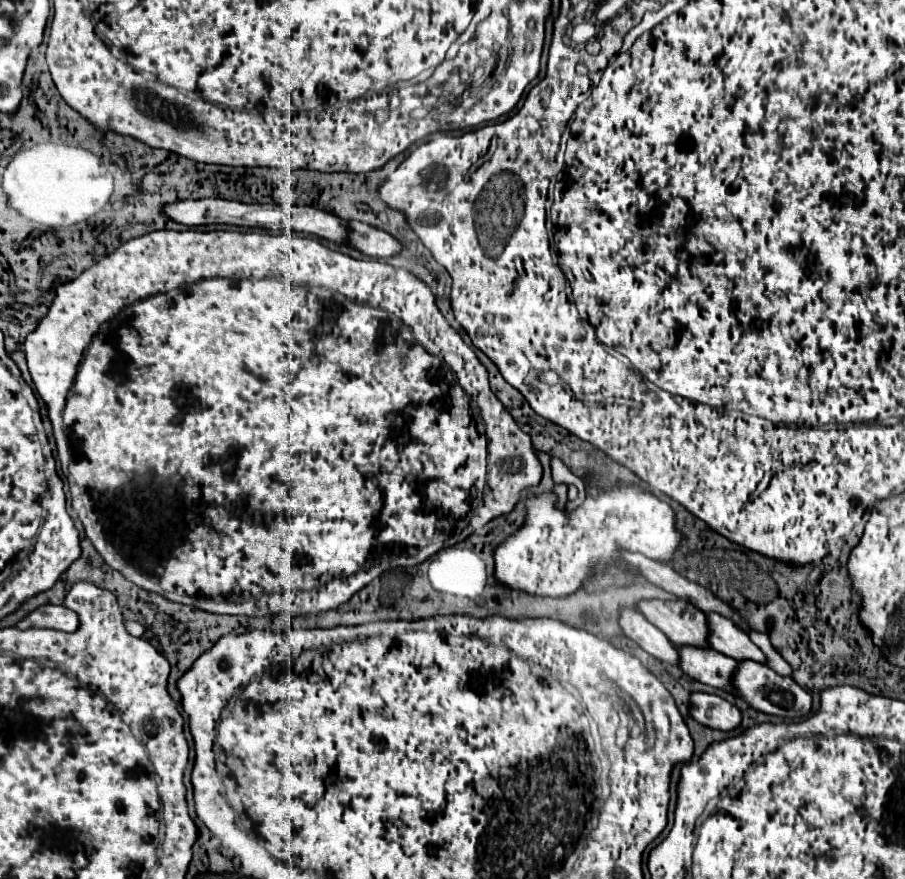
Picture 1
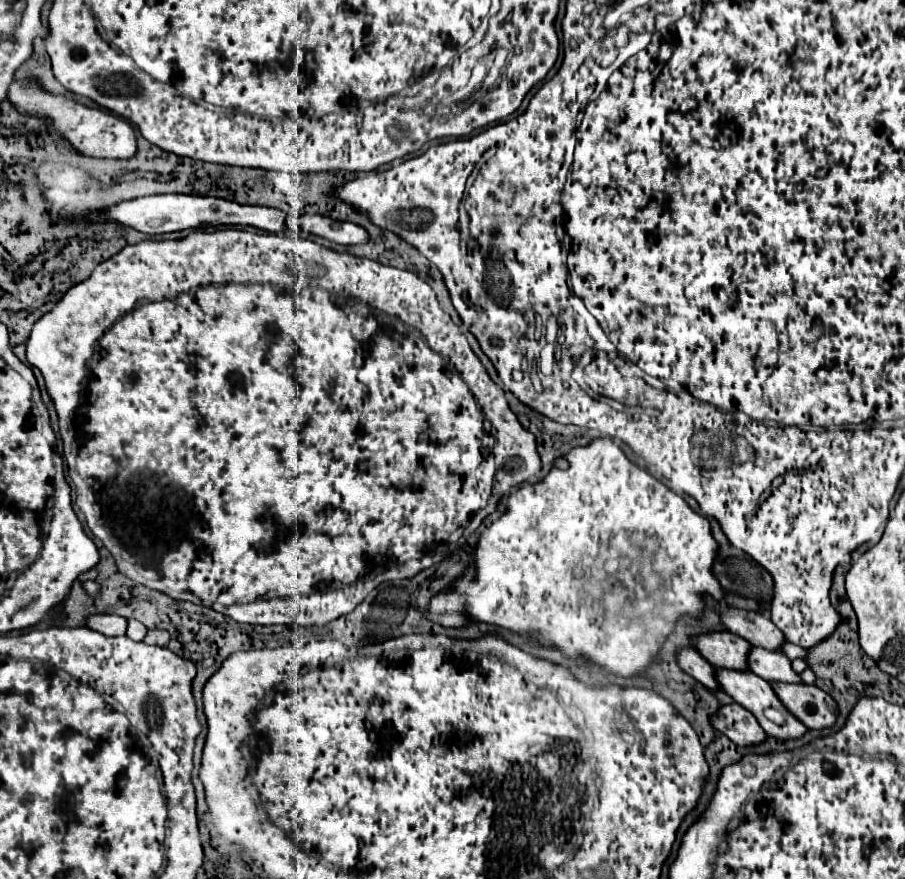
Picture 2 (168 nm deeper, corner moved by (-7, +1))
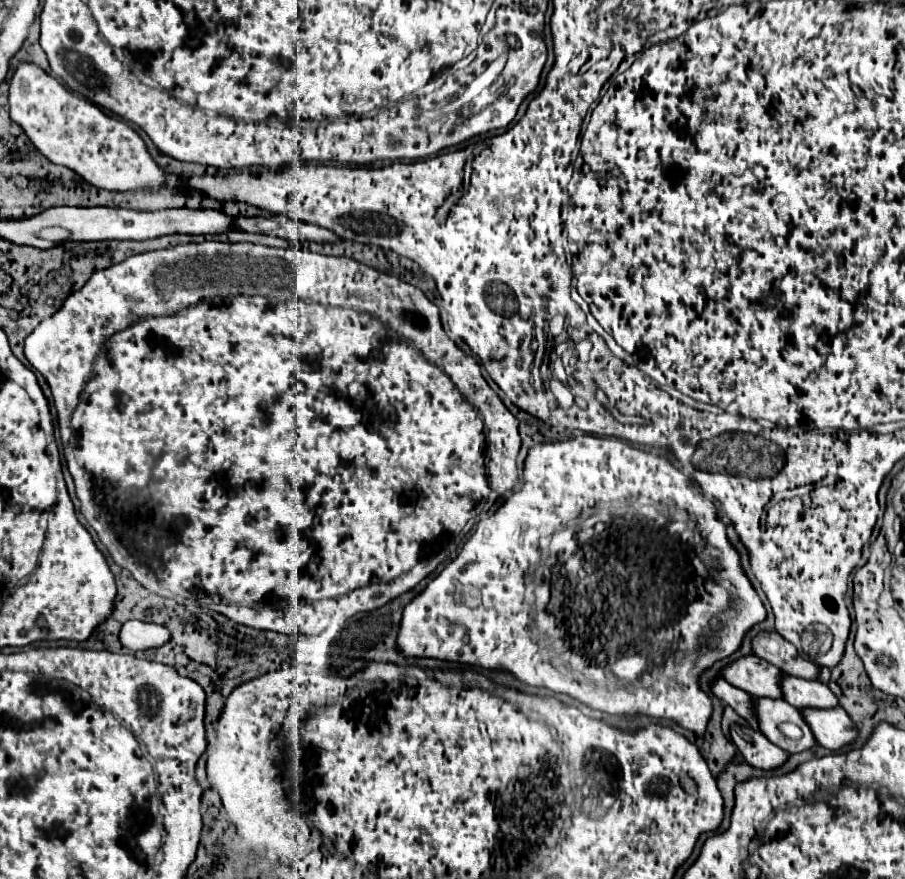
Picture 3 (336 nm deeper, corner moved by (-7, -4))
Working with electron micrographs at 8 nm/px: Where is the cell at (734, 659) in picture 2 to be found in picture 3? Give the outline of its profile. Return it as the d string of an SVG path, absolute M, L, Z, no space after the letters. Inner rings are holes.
M745 655L731 661L721 669L721 675L725 681L753 697L781 697L781 671L757 655Z

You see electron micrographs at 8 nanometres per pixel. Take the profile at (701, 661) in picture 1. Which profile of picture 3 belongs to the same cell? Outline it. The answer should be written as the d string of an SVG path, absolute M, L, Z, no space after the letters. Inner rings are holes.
M755 697L753 699L753 713L757 715L757 723L759 723L759 729L761 733L771 741L775 743L777 747L781 747L783 751L787 753L799 753L799 751L805 751L805 749L811 749L815 745L815 737L809 729L809 725L803 721L801 713L791 707L789 703L785 703L783 699L769 699L769 697ZM777 723L795 723L801 727L803 731L803 737L799 741L791 741L787 739L779 729L777 729Z

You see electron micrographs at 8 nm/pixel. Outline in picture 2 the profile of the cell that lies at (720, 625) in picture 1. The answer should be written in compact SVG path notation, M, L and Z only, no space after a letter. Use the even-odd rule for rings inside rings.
M751 648L749 654L749 668L757 676L761 676L767 682L785 682L785 684L803 684L801 676L791 668L789 658L781 654L773 654L767 650Z

